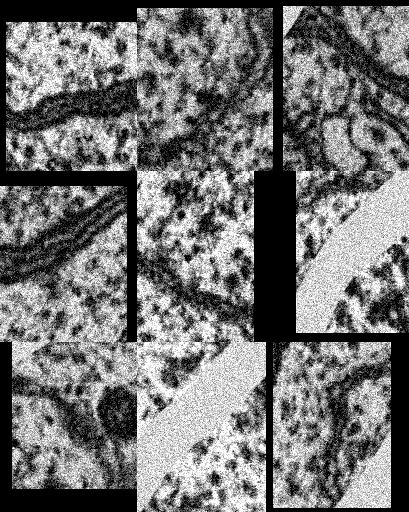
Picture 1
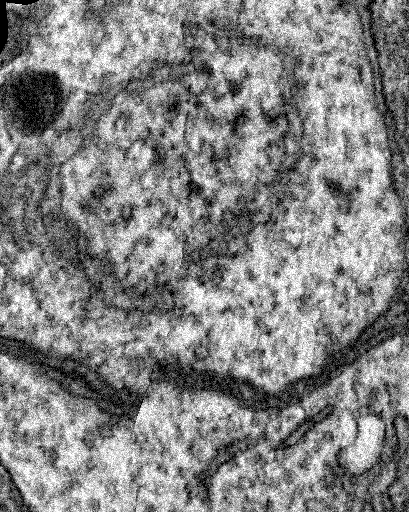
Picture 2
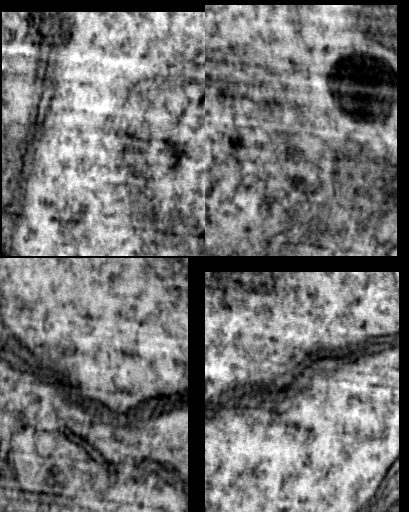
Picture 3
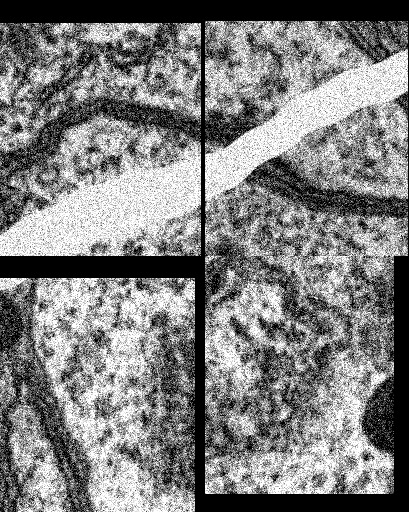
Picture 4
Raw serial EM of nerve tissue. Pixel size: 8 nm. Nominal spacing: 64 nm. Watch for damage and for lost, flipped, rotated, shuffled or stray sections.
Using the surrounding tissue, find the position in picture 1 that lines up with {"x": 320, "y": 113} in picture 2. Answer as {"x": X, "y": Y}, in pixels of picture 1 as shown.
{"x": 319, "y": 444}

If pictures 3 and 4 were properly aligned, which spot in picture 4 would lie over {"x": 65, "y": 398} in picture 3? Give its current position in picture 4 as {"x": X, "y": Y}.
{"x": 43, "y": 127}

